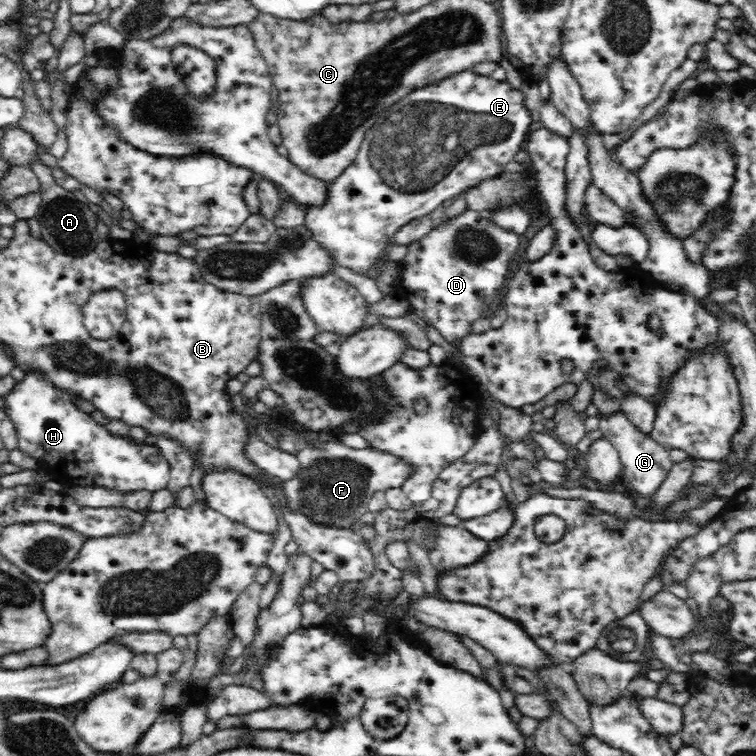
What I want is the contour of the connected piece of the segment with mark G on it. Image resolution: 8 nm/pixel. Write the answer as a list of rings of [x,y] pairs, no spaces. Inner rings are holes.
[[[622,410],[601,416],[599,429],[619,452],[623,472],[632,488],[634,488],[634,492],[648,500],[656,487],[666,478],[673,465],[669,449],[648,436],[646,432],[642,432],[636,424],[632,424]]]

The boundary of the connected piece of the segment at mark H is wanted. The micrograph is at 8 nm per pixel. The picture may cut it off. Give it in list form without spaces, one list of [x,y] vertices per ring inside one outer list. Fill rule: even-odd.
[[[40,369],[24,371],[24,378],[20,382],[15,381],[13,387],[1,396],[4,400],[4,408],[1,410],[16,431],[16,449],[38,462],[37,471],[40,474],[62,484],[65,489],[77,486],[97,486],[104,490],[128,494],[136,490],[154,492],[167,488],[171,477],[170,465],[160,447],[146,444],[146,441],[136,442],[128,438],[128,435],[110,434],[104,424],[98,424],[90,413],[76,406],[78,397],[75,393],[56,386]]]

